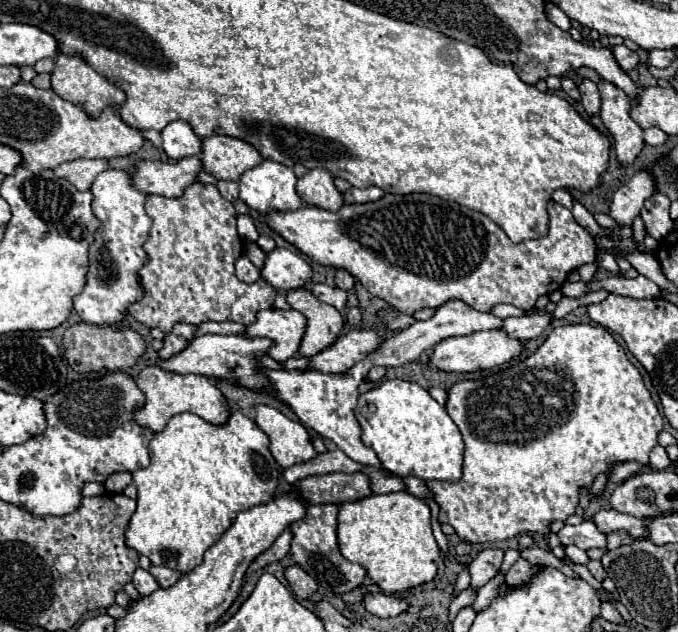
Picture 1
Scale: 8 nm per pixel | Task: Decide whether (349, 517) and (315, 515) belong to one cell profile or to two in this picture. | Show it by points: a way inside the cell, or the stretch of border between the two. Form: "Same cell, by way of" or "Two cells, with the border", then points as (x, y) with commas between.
Two cells, with the border (339, 505), (337, 539), (340, 552), (346, 560), (360, 564), (366, 570), (368, 580)

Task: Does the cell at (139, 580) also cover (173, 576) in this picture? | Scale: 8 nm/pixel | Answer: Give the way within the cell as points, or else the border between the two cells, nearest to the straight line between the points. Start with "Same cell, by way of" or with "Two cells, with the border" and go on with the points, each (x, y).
Two cells, with the border (149, 570), (150, 574), (152, 574), (152, 576), (154, 576), (154, 578), (158, 581), (160, 588)

